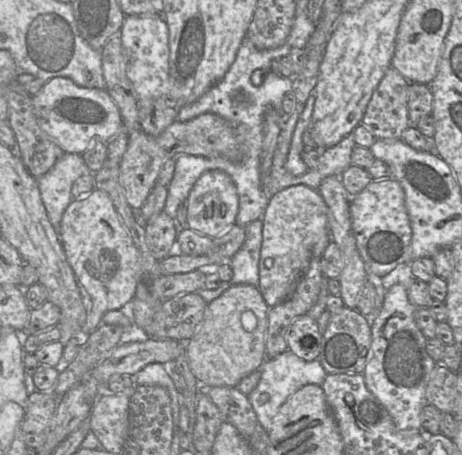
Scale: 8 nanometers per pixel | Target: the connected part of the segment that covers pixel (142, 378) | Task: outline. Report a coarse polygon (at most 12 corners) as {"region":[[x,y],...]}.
{"region":[[150,363],[133,375],[137,386],[163,387],[179,432],[179,394],[163,364]]}

